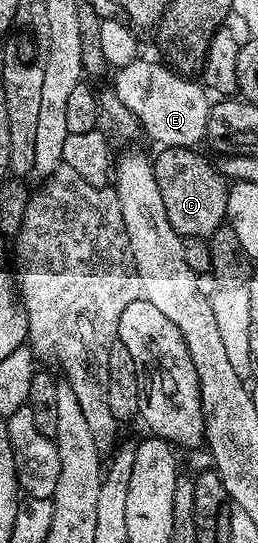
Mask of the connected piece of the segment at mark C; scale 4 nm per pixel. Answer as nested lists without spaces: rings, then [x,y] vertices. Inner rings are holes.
[[[160,148],[152,160],[154,178],[158,182],[158,190],[162,193],[162,202],[166,206],[166,218],[170,218],[170,226],[181,236],[203,236],[214,234],[225,223],[227,217],[227,196],[229,181],[225,180],[219,167],[212,164],[196,148]]]

